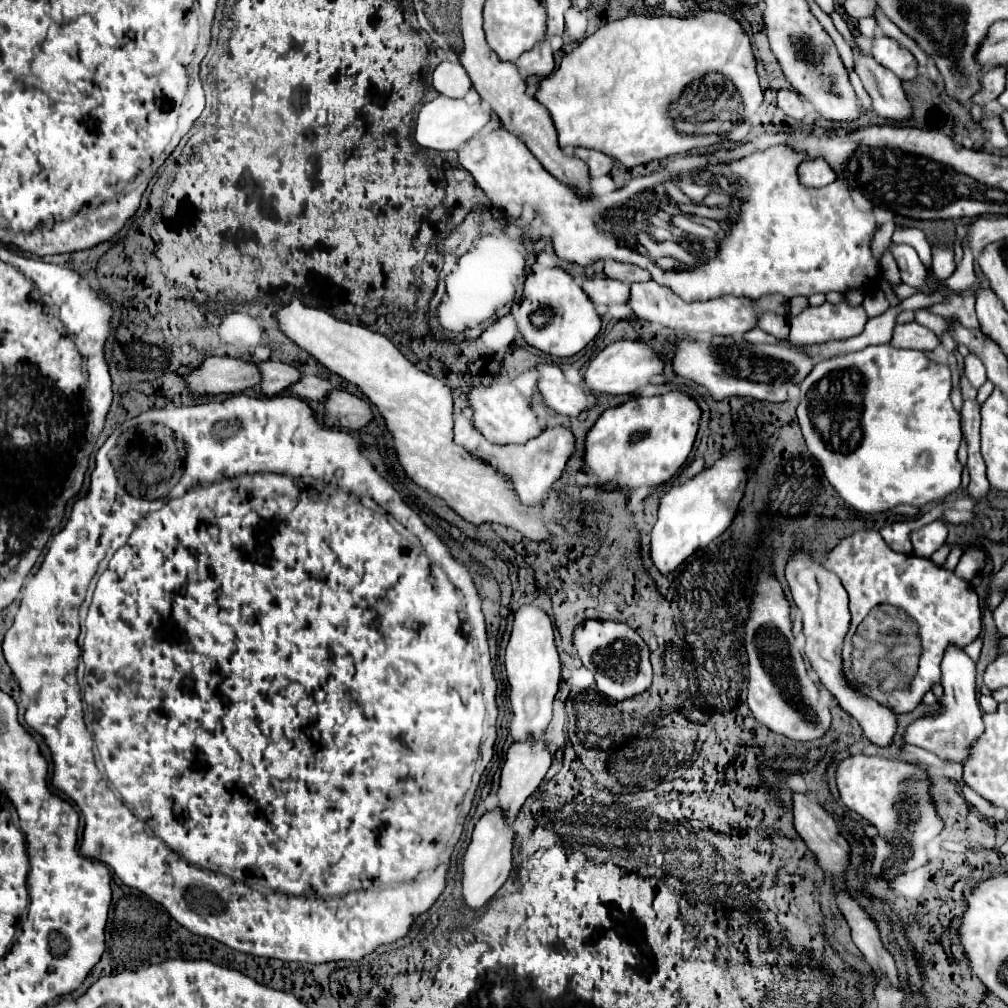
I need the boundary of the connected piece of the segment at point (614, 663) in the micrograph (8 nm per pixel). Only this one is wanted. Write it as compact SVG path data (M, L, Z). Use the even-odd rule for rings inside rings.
M586 620L574 628L572 644L582 660L582 664L594 674L596 686L602 694L612 700L628 700L632 696L644 694L652 684L652 670L648 660L646 642L624 622L606 622L606 620ZM600 664L604 670L600 670Z

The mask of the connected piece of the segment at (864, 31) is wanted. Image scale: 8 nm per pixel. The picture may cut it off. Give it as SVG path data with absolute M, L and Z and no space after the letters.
M874 18L858 20L858 36L862 42L868 42L874 34L876 34L876 20Z

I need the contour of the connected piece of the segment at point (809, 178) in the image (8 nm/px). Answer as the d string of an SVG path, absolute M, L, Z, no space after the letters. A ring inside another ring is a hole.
M824 158L804 160L798 166L798 176L800 176L800 182L810 188L822 188L822 186L832 184L836 180L834 170L828 166L828 162Z

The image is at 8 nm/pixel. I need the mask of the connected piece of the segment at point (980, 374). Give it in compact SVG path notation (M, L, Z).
M968 354L964 358L964 364L966 364L968 380L972 382L974 388L980 388L986 382L986 368L984 368L984 364L980 362L980 358L976 354Z

